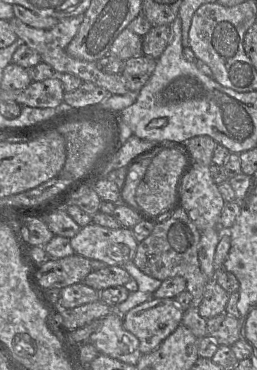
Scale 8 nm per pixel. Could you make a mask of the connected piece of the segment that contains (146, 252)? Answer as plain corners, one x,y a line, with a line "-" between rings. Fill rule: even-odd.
182,207
169,220
154,226
151,234
138,243
133,259
133,263
139,270
160,281
176,276
186,280
186,290
191,293
192,301
183,313
182,324
189,328
198,339
208,335
207,320
200,315
200,304
208,282
208,279
201,270
199,261
198,245
200,238
201,231

